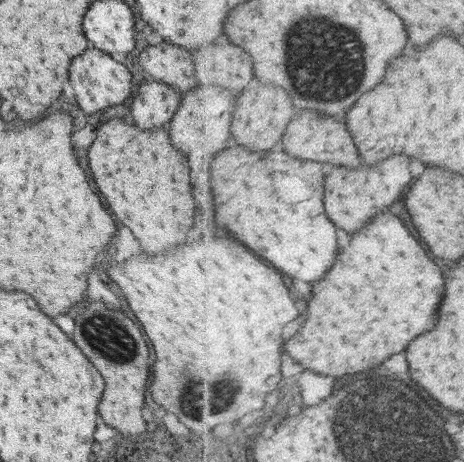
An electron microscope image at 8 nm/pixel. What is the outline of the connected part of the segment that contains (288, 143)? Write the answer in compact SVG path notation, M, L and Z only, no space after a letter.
M304 110L298 118L294 118L287 128L284 146L292 156L316 162L332 162L340 166L358 168L362 160L360 149L354 144L354 135L350 134L345 120L336 120L334 116L326 116L314 110Z

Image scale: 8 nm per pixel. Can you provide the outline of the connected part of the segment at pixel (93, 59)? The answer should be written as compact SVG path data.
M88 48L80 58L74 58L74 62L70 64L70 82L76 90L76 100L86 114L124 104L132 94L132 73L123 63L114 62L109 54L98 48Z

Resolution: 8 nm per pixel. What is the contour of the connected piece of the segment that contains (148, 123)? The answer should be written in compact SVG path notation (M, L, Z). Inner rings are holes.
M145 76L131 106L131 116L138 128L154 128L172 120L180 104L181 94L176 94L165 82Z

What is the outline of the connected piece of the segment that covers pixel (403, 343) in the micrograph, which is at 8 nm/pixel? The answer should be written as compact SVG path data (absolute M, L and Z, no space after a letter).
M380 214L374 218L374 222L368 226L366 232L356 234L350 246L342 248L342 258L338 260L338 266L328 274L328 278L314 283L312 292L306 326L296 338L288 342L288 352L298 362L306 364L318 374L342 378L368 372L368 368L382 366L394 354L408 350L408 346L418 336L436 330L440 322L440 306L446 296L446 278L440 264L436 264L436 260L420 244L420 240L412 234L412 230L408 230L402 218L394 214Z

